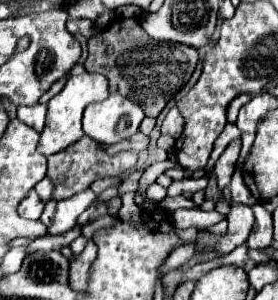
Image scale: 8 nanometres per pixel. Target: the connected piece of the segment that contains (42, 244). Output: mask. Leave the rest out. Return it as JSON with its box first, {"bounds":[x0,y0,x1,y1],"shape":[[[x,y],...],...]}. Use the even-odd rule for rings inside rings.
{"bounds":[25,224,81,254],"shape":[[[77,224],[75,228],[71,228],[69,232],[61,234],[61,236],[43,234],[43,236],[37,236],[37,238],[29,240],[29,242],[25,244],[25,250],[27,250],[27,254],[37,252],[37,250],[43,250],[43,252],[49,252],[49,250],[61,250],[63,246],[69,246],[79,234],[81,234],[81,226],[79,226],[79,224]]]}

